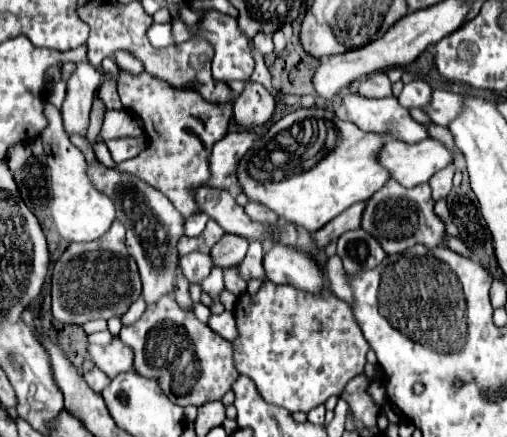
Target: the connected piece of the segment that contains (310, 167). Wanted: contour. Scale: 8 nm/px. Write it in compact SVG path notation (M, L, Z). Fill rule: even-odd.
M299 108L283 116L253 144L253 148L249 148L235 170L239 188L249 200L271 208L281 220L291 222L311 234L351 204L369 200L389 180L389 172L377 162L377 152L383 146L383 138L373 132L363 132L353 122L339 120L331 112L329 118L325 118L325 114L325 108Z

